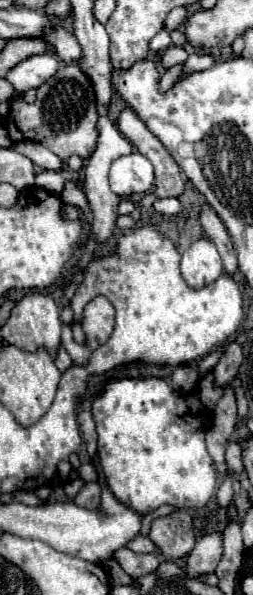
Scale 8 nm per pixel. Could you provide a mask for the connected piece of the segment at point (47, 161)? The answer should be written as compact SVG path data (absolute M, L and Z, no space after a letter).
M20 141L16 145L16 151L24 153L28 159L32 159L32 163L40 169L62 171L62 167L64 167L64 161L58 155L54 155L52 151L48 151L44 145L40 145L36 141Z

